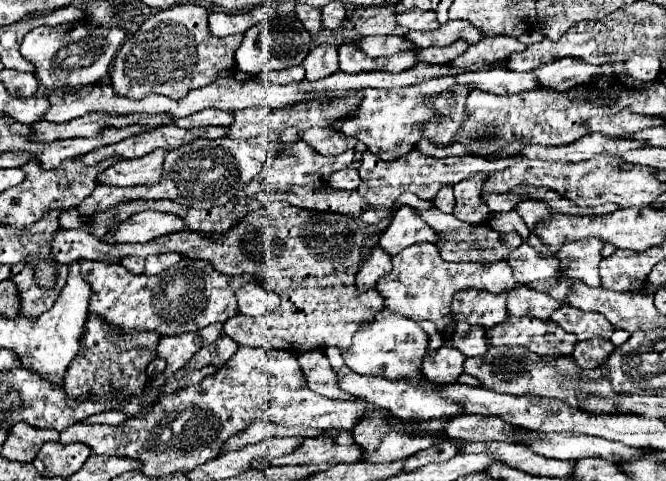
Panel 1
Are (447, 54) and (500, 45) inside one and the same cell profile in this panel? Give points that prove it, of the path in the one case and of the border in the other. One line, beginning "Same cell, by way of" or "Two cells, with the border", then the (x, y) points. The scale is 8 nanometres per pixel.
Two cells, with the border (449, 64), (453, 60), (456, 60), (460, 55), (462, 55), (462, 53), (466, 51), (467, 46)

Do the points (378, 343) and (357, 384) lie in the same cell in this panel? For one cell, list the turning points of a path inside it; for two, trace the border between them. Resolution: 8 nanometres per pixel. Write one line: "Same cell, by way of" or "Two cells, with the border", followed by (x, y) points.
Two cells, with the border (342, 351), (341, 354), (346, 365), (360, 375), (381, 375), (383, 378), (391, 380), (406, 378), (409, 379), (409, 382), (419, 385)

